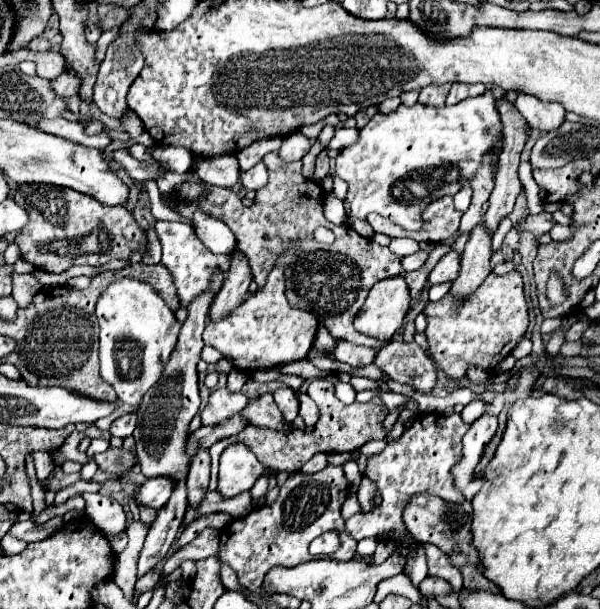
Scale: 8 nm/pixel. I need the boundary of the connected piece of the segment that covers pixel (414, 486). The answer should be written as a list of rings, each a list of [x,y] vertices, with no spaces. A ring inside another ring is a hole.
[[[435,413],[421,415],[415,419],[413,427],[405,431],[401,439],[397,439],[395,443],[389,443],[383,453],[369,457],[365,475],[381,491],[383,503],[381,507],[373,509],[367,515],[357,513],[351,519],[347,519],[345,531],[357,541],[367,537],[385,539],[390,534],[389,531],[395,531],[395,535],[399,537],[403,535],[409,537],[409,533],[405,531],[403,519],[401,519],[401,509],[409,501],[411,495],[431,493],[447,501],[463,501],[463,493],[457,489],[451,469],[461,459],[461,439],[467,433],[467,429],[469,425],[461,419],[459,413],[453,413],[449,417],[435,415]]]

